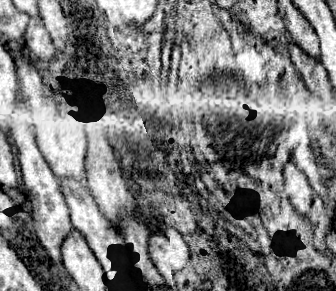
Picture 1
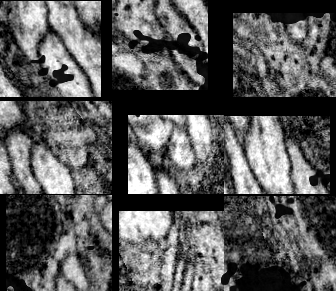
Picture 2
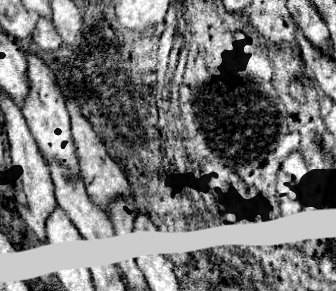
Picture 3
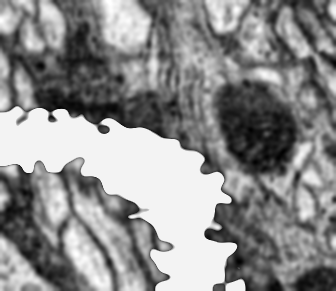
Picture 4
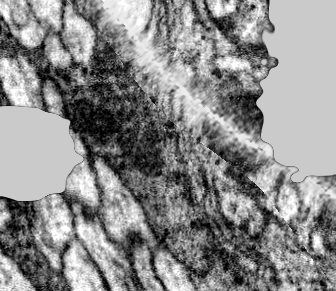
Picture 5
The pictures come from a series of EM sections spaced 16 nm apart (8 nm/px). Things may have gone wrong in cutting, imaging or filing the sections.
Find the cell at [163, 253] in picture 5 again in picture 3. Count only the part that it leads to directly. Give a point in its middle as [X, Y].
[156, 268]

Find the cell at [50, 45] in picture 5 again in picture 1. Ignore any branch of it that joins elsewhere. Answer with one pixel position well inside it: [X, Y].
[38, 42]

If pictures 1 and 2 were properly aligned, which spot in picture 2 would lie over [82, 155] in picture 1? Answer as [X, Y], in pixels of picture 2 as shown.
[287, 170]

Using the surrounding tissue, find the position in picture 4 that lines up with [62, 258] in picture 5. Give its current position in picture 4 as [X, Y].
[62, 237]

